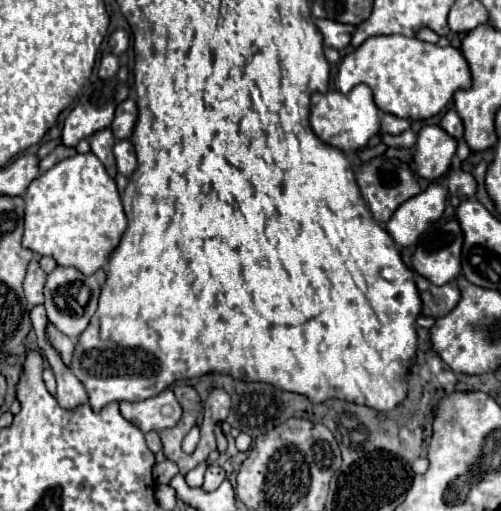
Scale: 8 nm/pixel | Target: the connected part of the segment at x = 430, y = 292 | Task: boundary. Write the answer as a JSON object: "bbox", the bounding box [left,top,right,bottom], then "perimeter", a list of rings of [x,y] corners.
{"bbox":[416,275,460,319],"perimeter":[[[418,275],[416,285],[420,291],[422,303],[424,303],[424,315],[428,315],[428,317],[438,319],[438,317],[448,315],[460,301],[460,291],[458,291],[456,283],[446,283],[442,287],[438,287]]]}

